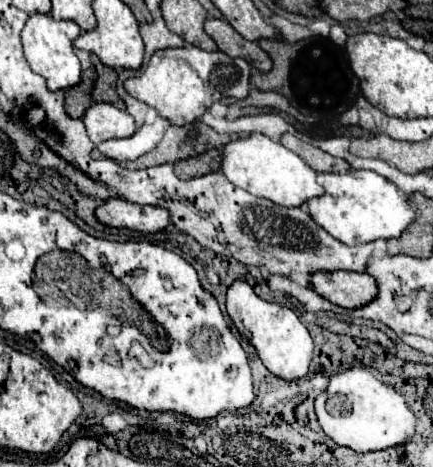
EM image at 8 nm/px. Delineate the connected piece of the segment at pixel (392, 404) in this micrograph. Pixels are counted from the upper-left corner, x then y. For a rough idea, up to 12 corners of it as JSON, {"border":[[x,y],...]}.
{"border":[[369,369],[333,375],[315,399],[341,447],[379,451],[415,431],[405,399]]}

